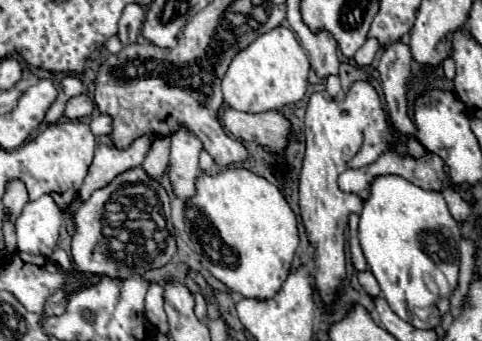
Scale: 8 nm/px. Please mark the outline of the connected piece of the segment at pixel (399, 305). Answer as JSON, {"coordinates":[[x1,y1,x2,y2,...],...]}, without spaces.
{"coordinates":[[399,175,377,177,371,183,371,195,359,217,359,241,385,301,403,321,413,325,411,313,417,307,431,309,439,303,439,287,433,281,435,269,441,269,447,281,457,287,459,233,459,223,449,213,441,193,425,191]]}

